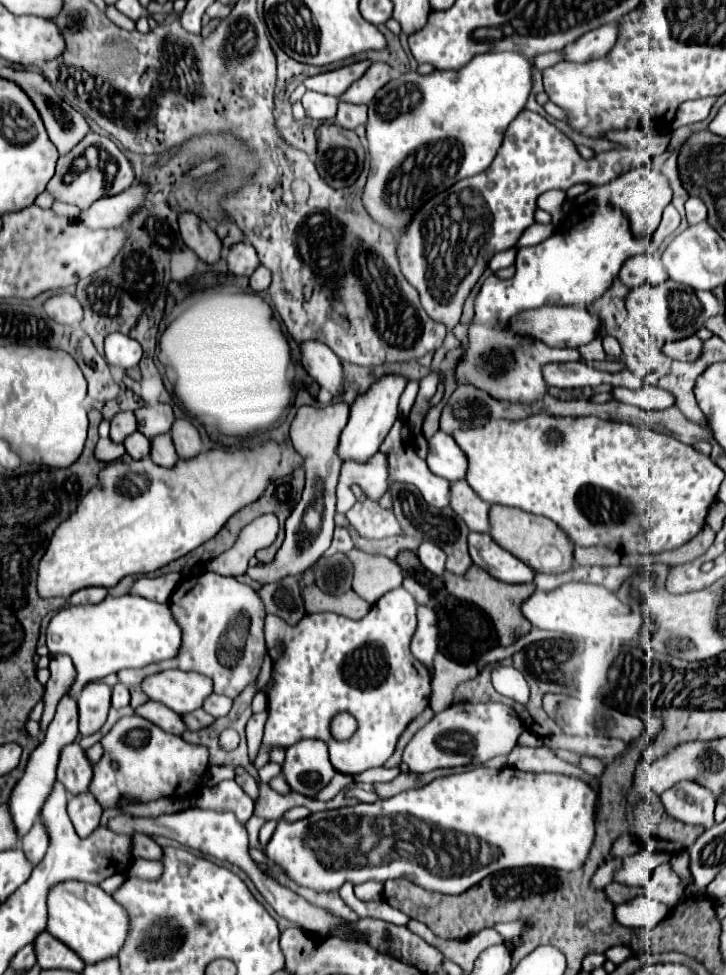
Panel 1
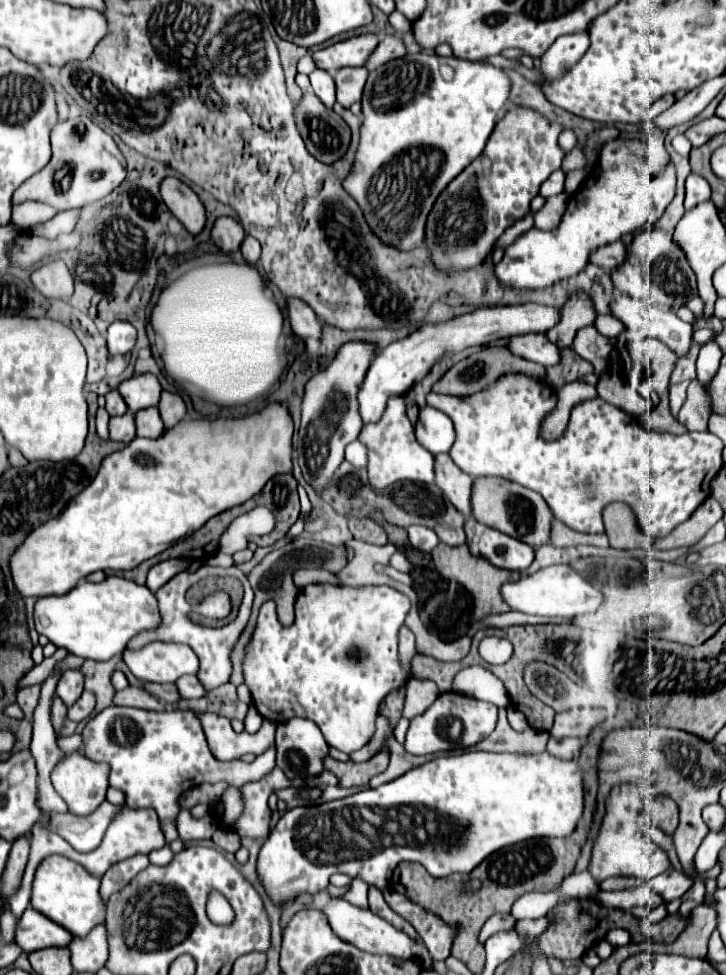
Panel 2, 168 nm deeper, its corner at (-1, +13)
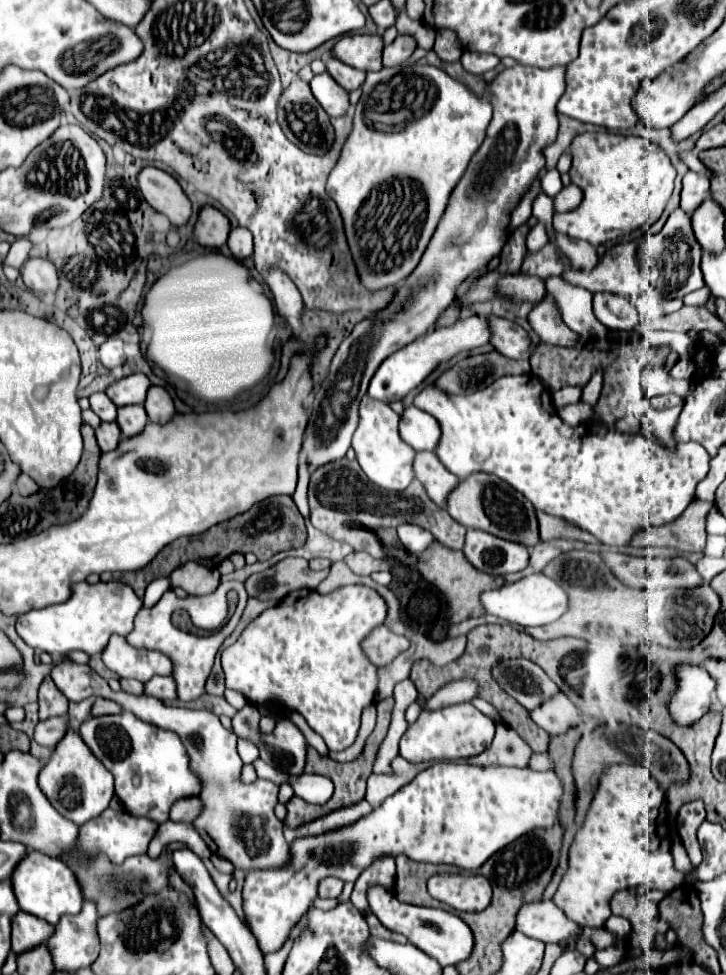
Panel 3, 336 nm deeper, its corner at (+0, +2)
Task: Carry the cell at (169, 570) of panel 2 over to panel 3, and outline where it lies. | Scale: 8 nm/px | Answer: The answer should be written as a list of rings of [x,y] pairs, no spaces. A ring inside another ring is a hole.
[[[166,577],[162,579],[154,579],[148,587],[146,587],[146,595],[144,595],[144,607],[152,607],[158,603],[158,599],[170,589],[170,583]]]

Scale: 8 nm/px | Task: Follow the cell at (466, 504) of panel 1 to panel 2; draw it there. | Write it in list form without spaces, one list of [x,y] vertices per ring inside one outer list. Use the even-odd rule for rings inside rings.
[[[449,454],[435,456],[435,484],[443,490],[443,494],[465,514],[465,518],[471,518],[471,494],[473,494],[473,478],[465,474]]]

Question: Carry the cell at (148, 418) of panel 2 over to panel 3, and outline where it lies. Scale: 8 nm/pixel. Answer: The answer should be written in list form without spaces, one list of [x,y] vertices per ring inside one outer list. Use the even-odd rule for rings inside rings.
[[[144,405],[118,407],[116,423],[118,423],[124,437],[134,437],[136,433],[142,433],[144,425],[148,423],[148,415],[144,413]]]

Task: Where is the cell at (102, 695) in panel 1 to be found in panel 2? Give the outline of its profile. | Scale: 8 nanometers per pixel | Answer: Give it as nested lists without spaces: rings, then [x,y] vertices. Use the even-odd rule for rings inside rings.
[[[85,690],[85,692],[83,692],[83,696],[75,702],[75,706],[71,706],[71,708],[69,708],[67,718],[69,718],[69,720],[73,720],[73,722],[81,722],[81,720],[85,720],[85,718],[95,710],[95,702],[97,702],[95,694],[93,694],[93,692],[89,692],[89,690]]]

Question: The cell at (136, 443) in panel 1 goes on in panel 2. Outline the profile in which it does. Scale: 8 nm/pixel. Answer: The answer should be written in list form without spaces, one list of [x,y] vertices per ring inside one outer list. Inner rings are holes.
[[[127,412],[127,414],[123,414],[123,416],[111,418],[111,422],[109,422],[109,434],[111,434],[111,440],[129,444],[129,442],[137,436],[135,416],[133,416],[131,412]]]

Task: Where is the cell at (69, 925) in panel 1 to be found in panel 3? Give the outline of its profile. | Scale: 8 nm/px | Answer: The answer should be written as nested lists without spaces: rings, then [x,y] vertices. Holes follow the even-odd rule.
[[[28,851],[20,863],[14,867],[12,875],[10,875],[10,883],[12,883],[12,891],[16,895],[18,907],[26,913],[32,913],[36,917],[42,917],[46,921],[50,921],[52,925],[56,925],[56,921],[64,915],[64,913],[78,913],[84,899],[80,893],[80,885],[74,877],[74,873],[58,859],[52,859],[44,853],[38,851]]]

